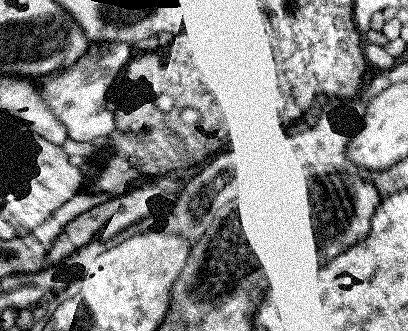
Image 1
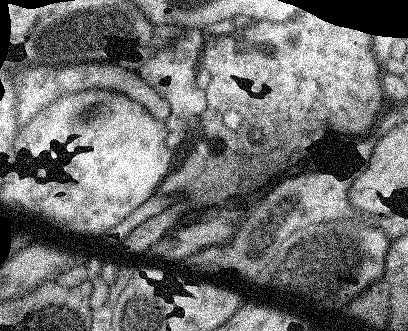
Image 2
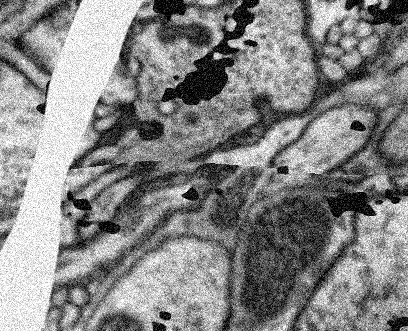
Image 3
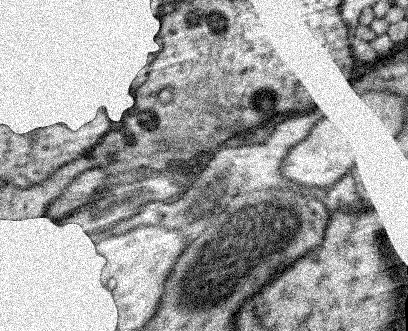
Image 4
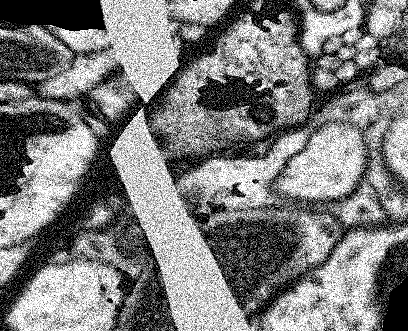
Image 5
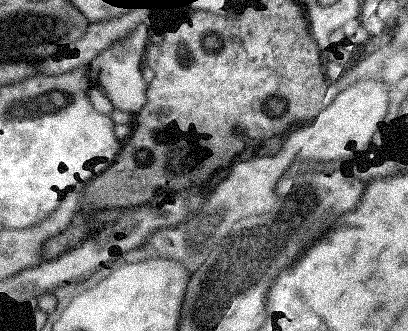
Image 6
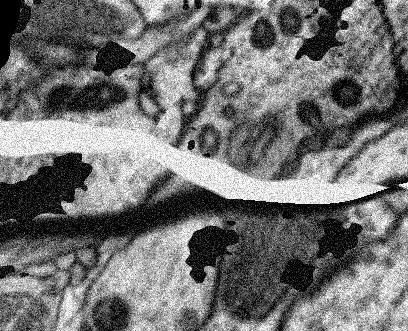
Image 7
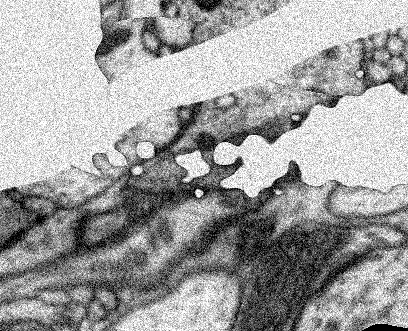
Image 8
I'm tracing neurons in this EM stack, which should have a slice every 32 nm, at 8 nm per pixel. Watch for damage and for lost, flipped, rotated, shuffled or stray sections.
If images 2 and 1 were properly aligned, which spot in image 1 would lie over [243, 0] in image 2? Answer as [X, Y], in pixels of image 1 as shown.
[167, 16]

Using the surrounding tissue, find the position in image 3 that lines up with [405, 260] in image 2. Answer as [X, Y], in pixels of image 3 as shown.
[372, 222]

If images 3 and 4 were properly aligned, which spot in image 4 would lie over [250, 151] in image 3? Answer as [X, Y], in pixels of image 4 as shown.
[261, 149]

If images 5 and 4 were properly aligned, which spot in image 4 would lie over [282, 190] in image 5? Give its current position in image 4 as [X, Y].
[282, 176]

